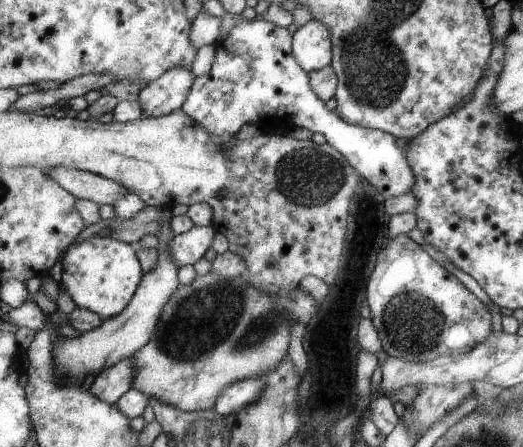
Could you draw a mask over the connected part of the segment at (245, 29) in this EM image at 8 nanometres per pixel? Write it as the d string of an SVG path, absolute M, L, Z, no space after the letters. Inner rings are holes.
M243 18L227 33L223 41L215 45L212 67L209 72L195 79L189 98L182 108L184 113L189 113L194 121L203 125L209 133L213 133L217 141L236 139L235 135L247 123L258 125L263 133L267 134L286 135L292 128L303 128L312 133L323 134L326 142L343 153L360 176L381 191L385 200L411 193L413 185L417 185L417 177L397 137L380 130L349 123L340 117L336 110L327 109L325 101L320 99L313 90L311 74L301 68L293 53L293 37L294 35L291 35L287 29L275 23L262 19L253 21Z

